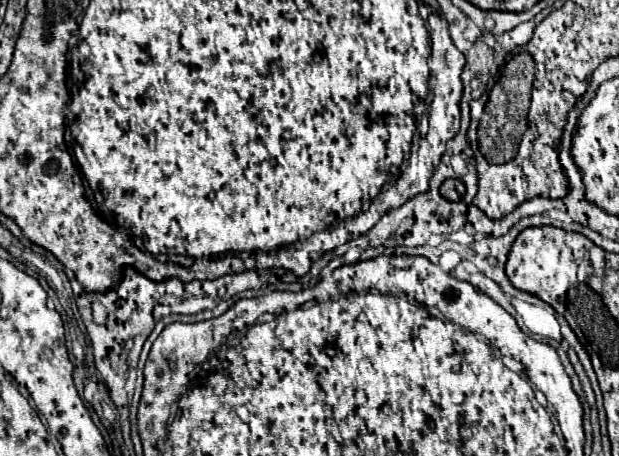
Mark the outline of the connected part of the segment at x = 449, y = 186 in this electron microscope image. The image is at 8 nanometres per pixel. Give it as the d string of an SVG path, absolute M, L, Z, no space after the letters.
M450 178L440 186L440 194L442 194L442 198L446 198L450 202L458 202L466 194L466 188L458 178Z

